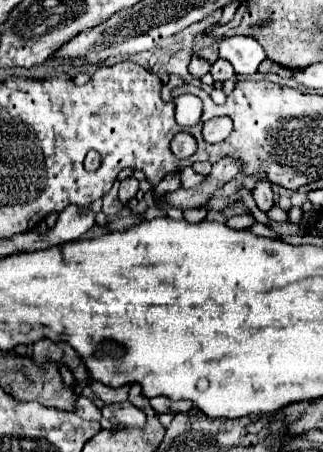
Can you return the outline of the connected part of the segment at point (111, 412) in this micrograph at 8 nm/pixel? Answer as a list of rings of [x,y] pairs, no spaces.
[[[129,400],[119,404],[103,404],[101,414],[107,420],[115,420],[119,426],[137,426],[143,428],[147,424],[147,416],[143,410],[133,406]]]

